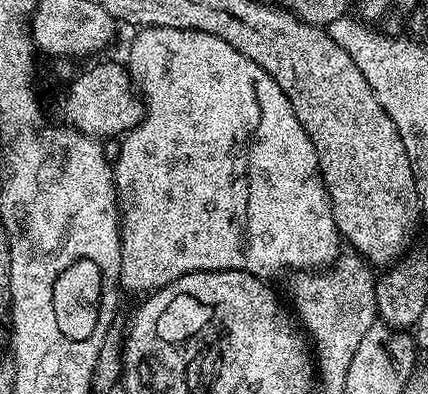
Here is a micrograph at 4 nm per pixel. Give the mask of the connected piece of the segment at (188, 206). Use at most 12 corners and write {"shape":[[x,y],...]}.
{"shape":[[205,31],[135,32],[120,285],[342,251],[278,85]]}

